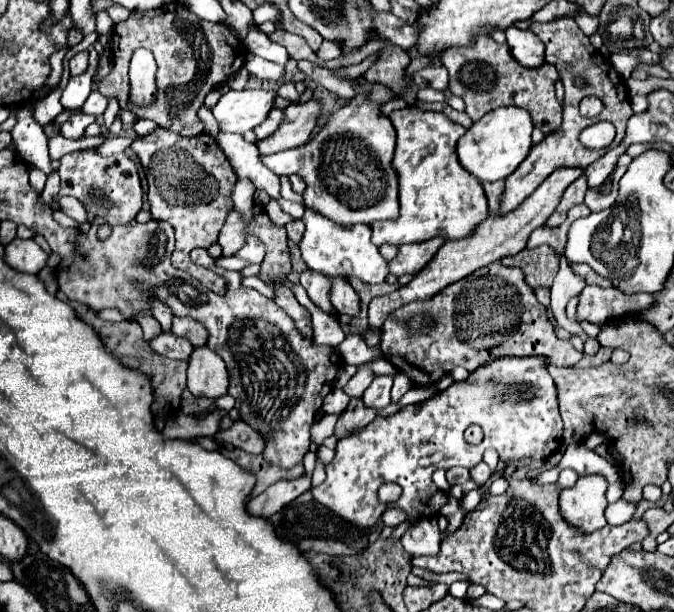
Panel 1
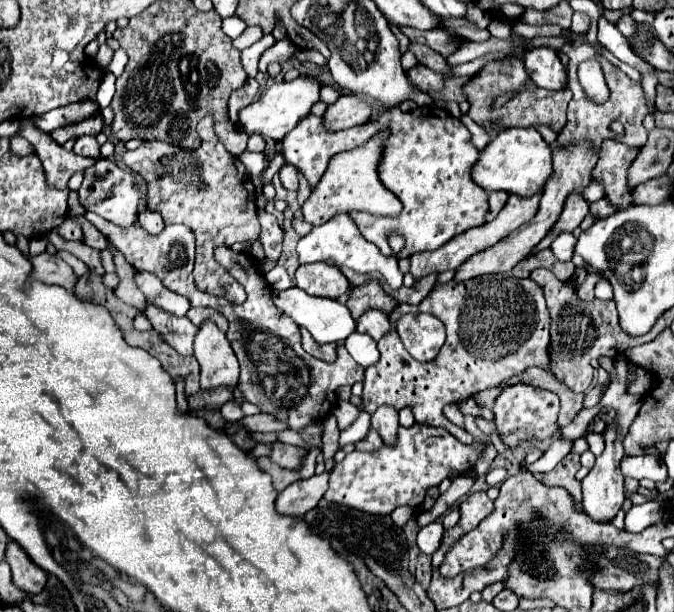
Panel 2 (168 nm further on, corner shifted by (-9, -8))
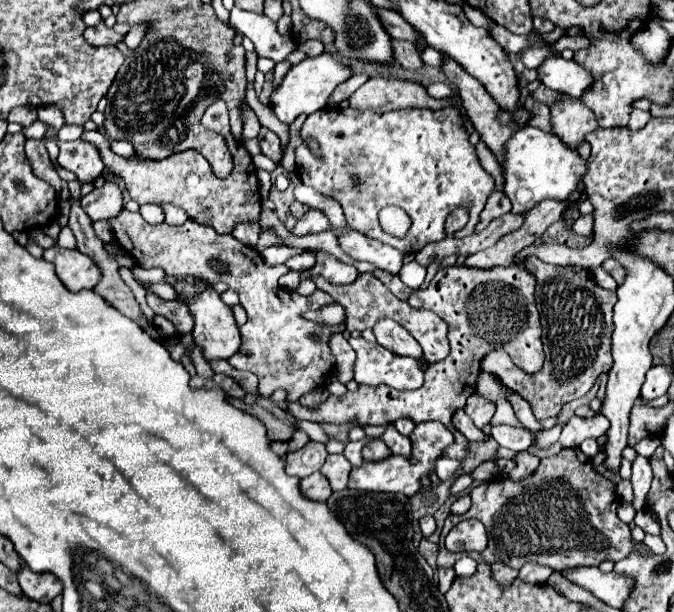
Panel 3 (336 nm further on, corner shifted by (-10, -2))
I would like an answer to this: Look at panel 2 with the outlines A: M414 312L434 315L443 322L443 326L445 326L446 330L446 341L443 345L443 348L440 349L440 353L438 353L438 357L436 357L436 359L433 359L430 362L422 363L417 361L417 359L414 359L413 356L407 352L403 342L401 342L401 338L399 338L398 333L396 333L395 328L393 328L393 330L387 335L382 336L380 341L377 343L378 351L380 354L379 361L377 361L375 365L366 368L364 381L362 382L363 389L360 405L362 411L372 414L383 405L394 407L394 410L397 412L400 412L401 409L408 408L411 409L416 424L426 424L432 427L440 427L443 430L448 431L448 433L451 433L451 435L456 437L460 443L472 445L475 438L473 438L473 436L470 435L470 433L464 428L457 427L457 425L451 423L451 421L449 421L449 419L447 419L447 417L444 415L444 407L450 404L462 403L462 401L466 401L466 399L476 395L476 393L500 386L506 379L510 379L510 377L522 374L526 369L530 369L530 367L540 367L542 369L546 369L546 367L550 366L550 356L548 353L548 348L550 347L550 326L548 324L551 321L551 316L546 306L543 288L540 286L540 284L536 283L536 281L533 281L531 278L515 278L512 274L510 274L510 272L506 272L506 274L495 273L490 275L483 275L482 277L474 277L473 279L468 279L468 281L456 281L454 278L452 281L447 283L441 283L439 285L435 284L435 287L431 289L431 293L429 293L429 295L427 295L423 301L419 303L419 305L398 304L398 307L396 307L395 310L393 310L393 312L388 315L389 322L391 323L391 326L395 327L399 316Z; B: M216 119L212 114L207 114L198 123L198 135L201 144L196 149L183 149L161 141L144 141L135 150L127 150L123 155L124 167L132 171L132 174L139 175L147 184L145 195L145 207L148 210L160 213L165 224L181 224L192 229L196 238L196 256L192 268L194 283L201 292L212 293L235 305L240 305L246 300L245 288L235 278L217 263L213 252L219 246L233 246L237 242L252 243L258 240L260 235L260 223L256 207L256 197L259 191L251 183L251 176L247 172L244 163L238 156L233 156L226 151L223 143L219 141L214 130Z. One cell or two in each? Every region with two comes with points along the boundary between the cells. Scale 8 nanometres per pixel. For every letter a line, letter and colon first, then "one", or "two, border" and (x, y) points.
A: one
B: one

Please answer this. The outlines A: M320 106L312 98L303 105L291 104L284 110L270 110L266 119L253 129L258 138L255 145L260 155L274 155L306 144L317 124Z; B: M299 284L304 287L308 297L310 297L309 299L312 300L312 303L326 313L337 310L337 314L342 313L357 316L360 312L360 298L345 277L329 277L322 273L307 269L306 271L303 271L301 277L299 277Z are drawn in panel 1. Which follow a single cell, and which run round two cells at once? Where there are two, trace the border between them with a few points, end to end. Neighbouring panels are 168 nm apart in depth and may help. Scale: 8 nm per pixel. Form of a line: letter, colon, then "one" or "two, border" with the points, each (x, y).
A: two, border (283, 110), (280, 124), (272, 134), (258, 139)
B: two, border (329, 277), (328, 296), (333, 309)

